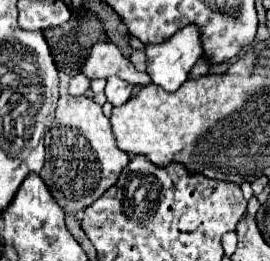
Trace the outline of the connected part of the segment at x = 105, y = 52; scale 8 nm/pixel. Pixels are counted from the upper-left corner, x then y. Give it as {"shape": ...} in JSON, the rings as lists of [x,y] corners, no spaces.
{"shape":[[[109,41],[95,43],[91,47],[89,57],[81,67],[81,73],[89,79],[97,79],[97,77],[107,79],[111,75],[117,75],[131,85],[149,85],[151,83],[149,75],[137,71],[131,65],[131,61],[121,55],[121,49],[117,49],[117,45],[113,45]]]}

